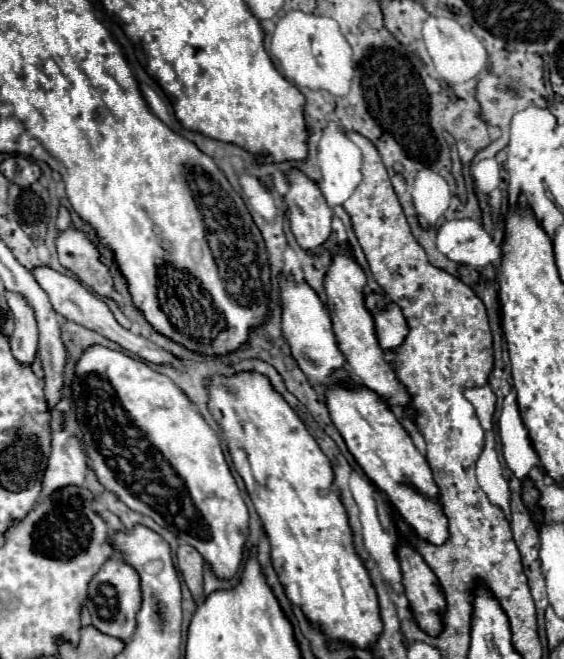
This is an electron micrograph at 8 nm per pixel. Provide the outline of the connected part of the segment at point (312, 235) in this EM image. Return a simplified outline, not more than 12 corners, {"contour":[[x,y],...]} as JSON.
{"contour":[[302,171],[288,173],[284,195],[302,249],[318,249],[334,213]]}

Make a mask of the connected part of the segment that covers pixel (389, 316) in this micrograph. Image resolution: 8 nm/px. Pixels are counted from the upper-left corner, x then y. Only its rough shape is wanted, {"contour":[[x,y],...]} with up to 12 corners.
{"contour":[[378,293],[366,297],[380,347],[396,351],[410,333],[402,309]]}

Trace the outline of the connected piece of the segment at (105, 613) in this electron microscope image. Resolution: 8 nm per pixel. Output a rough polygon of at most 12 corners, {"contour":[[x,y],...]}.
{"contour":[[108,559],[88,587],[92,625],[126,641],[142,603],[132,565]]}

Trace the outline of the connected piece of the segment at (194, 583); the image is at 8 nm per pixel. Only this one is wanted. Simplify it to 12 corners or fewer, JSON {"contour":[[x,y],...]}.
{"contour":[[190,545],[178,547],[178,567],[192,599],[204,601],[204,559]]}

